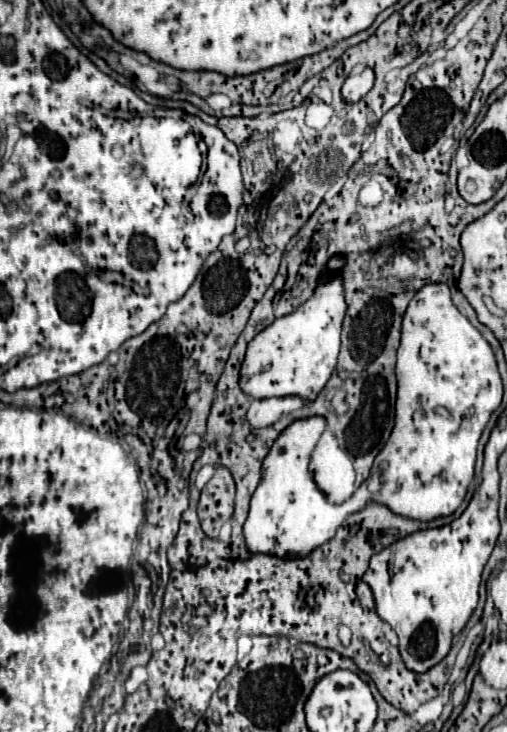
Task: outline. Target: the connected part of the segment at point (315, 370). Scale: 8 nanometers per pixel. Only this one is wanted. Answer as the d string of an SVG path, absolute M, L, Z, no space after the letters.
M331 256L329 264L325 264L325 272L319 276L313 296L291 314L277 318L251 340L239 382L247 396L271 398L295 394L303 400L315 400L323 390L337 364L341 322L347 312L341 268L345 268L345 256Z

